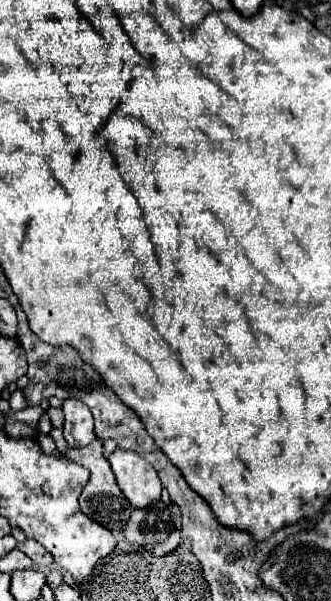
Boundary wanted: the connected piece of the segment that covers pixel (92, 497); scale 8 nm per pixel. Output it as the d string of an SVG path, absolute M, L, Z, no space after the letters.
M53 427L53 430L49 433L53 439L57 450L61 452L65 458L89 468L91 472L91 478L87 482L87 486L83 488L81 492L81 498L79 498L79 504L81 504L81 510L83 514L87 514L89 518L93 518L95 522L99 522L101 526L105 526L107 530L111 530L113 534L121 534L121 528L123 524L129 520L129 514L131 514L131 504L127 502L127 498L123 496L123 492L119 490L117 482L115 482L115 474L109 466L109 460L103 456L103 448L101 448L101 440L93 440L91 444L83 446L83 448L69 448L67 445L62 430Z

